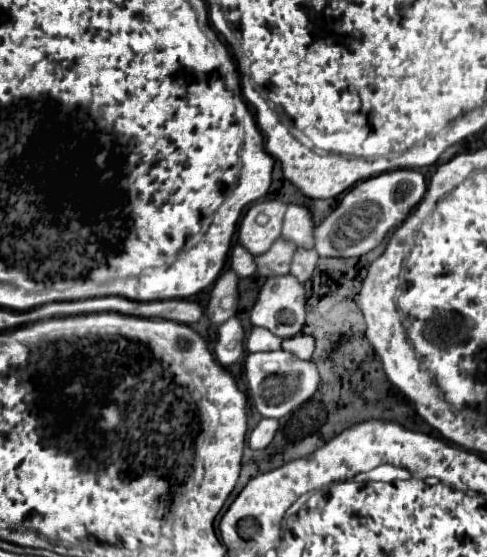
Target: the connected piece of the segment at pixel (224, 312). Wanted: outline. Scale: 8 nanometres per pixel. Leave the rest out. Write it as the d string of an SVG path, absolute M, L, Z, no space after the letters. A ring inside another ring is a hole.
M226 269L214 283L208 301L208 317L212 323L218 325L236 315L238 297L240 297L238 281L240 281L238 275L232 269Z

